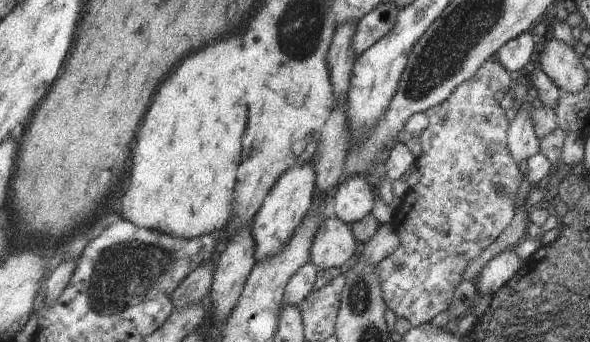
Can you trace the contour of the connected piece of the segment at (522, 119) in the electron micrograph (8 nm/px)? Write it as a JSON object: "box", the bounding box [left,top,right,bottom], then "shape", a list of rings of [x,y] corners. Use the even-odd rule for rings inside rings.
{"box":[507,99,540,163],"shape":[[[523,99],[521,110],[517,110],[517,116],[510,122],[507,149],[517,163],[540,152],[540,140],[537,140],[531,119],[533,107],[532,99]]]}

